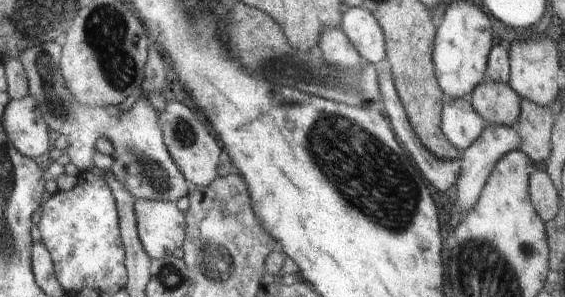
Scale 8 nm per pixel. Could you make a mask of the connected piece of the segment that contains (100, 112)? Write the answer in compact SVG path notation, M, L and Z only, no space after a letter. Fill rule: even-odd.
M37 40L33 48L26 49L19 56L19 61L28 81L29 93L38 102L43 118L52 130L67 135L69 146L66 151L72 165L78 171L93 167L93 149L96 149L95 139L105 137L115 148L115 163L110 171L113 176L124 183L130 195L145 200L172 202L188 195L189 183L183 178L179 167L168 153L163 135L158 123L158 113L146 100L146 94L140 92L139 99L127 112L119 112L115 106L85 106L73 102L69 91L65 89L59 60L61 60L61 42Z

